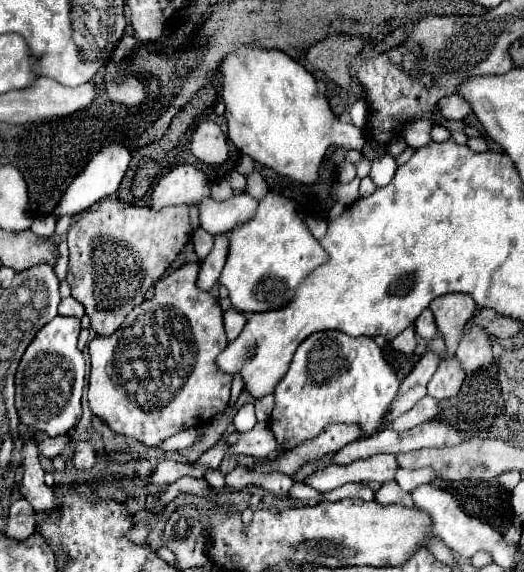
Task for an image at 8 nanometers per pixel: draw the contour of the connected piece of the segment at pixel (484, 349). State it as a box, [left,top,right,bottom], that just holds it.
[455,329,493,375]

